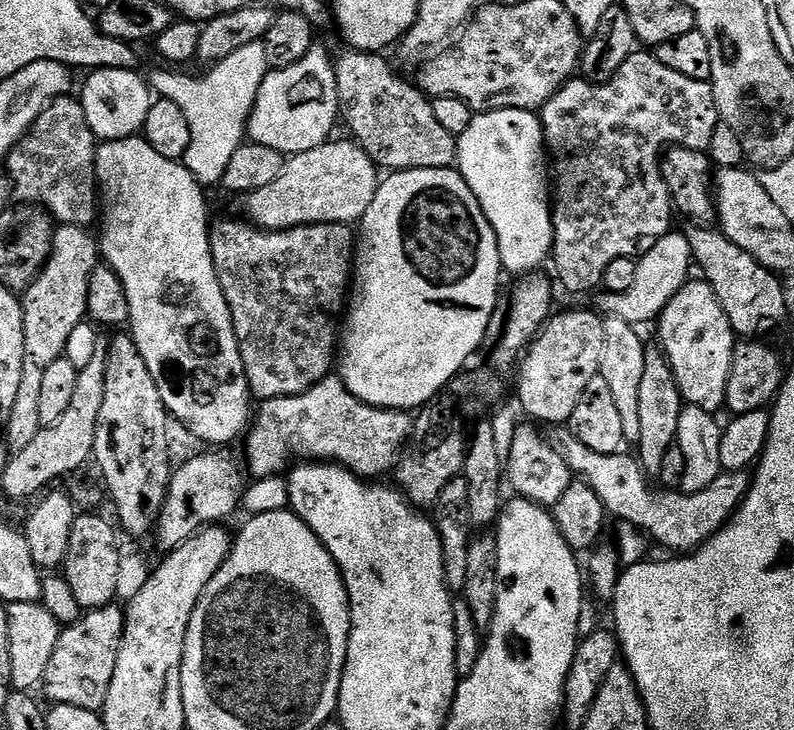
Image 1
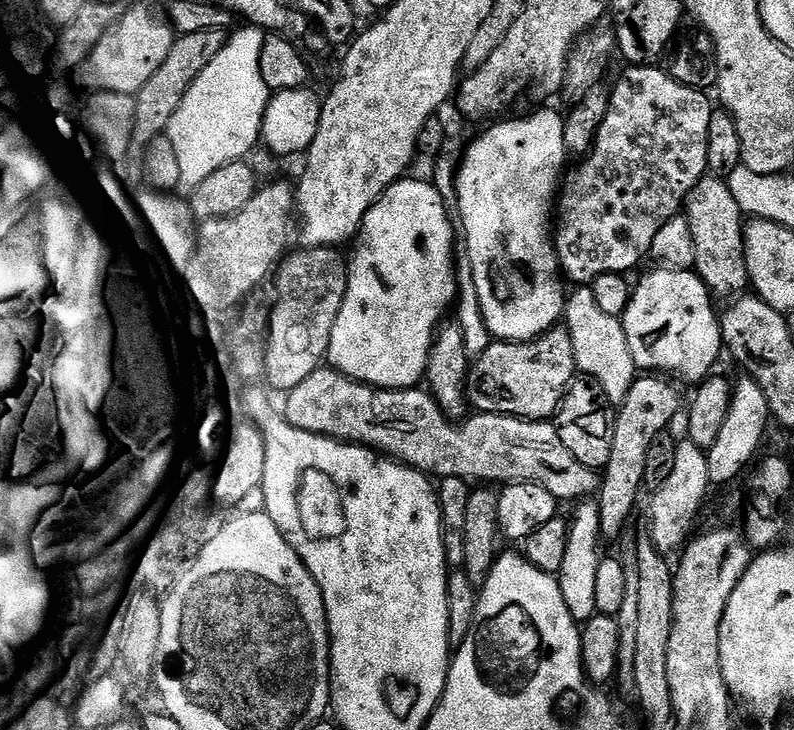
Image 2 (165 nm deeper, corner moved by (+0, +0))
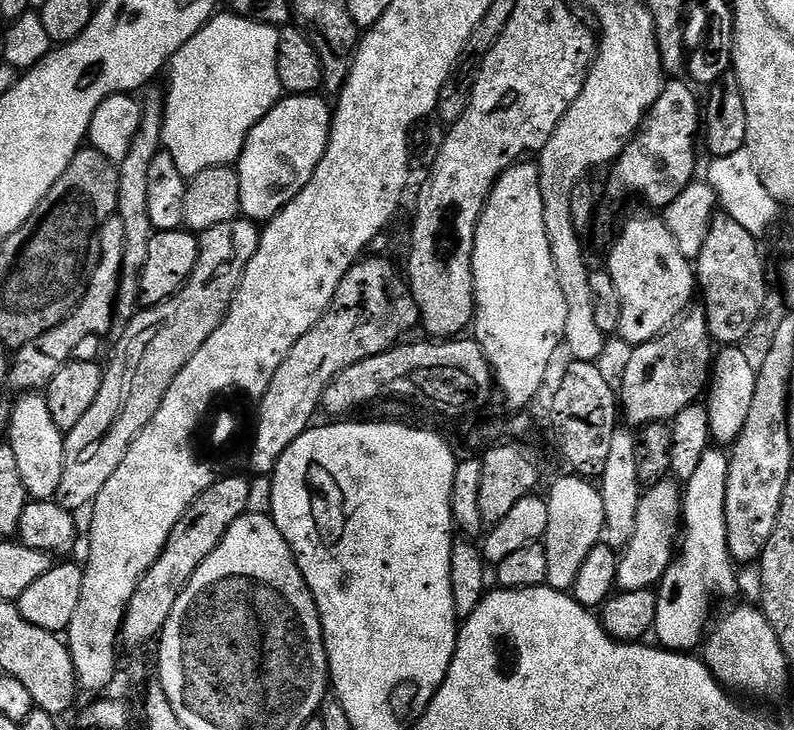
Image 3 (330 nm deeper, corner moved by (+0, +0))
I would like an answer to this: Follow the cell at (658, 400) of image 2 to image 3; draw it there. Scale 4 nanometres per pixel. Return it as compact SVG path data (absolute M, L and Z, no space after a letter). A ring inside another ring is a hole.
M696 307L671 328L629 351L632 353L624 364L624 385L618 388L618 404L629 425L671 421L681 406L701 399L713 369L714 341L708 329L707 311Z

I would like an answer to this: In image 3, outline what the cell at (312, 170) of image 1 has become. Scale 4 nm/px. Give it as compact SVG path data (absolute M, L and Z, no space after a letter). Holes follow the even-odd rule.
M247 218L206 230L199 237L200 257L187 284L166 302L137 311L133 320L123 325L124 333L116 344L112 365L107 365L94 406L65 435L62 486L54 497L61 508L79 513L79 508L87 509L102 494L102 486L122 466L129 446L158 414L170 382L178 378L182 366L202 350L202 342L223 322L252 253L260 245L260 234L261 229Z

